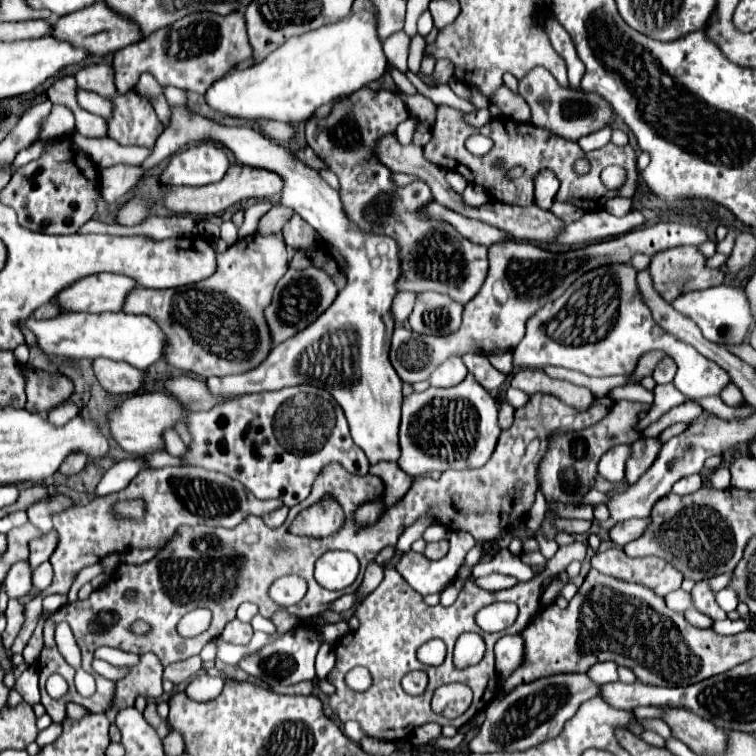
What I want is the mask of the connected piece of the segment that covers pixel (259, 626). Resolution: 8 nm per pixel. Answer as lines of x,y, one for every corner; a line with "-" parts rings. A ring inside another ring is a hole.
255,615
253,621
251,621
251,625
253,625
253,629
265,631
265,633
269,633
269,635
273,635
273,633
277,631
277,627
275,627
269,619
265,619
265,617
261,617
261,615

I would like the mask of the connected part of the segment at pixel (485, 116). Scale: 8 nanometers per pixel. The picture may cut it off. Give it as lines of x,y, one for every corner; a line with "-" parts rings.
480,109
476,113
470,113
465,116
467,123
474,127
481,127
491,119
488,109

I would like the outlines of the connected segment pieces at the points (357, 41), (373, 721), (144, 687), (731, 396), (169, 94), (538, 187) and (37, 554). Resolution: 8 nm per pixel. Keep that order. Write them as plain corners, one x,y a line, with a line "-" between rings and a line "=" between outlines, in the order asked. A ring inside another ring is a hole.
359,11
333,25
303,33
301,37
291,37
261,63
235,69
215,81
205,93
205,101
211,109
245,121
307,121
317,107
337,97
351,95
383,77
385,53
383,43
377,37
375,19
373,13
=
575,541
571,545
561,545
559,551
547,561
545,569
539,575
535,575
531,581
517,583
511,589
503,589
503,591
491,593
491,591
485,591
485,589
481,589
475,583
469,582
465,585
465,589
459,593
457,601
451,607
441,607
441,605
431,607
431,605
425,605
423,597
415,589
409,587
409,583
401,577
395,568
386,568
383,581
377,587
377,591
373,591
365,599
365,603
359,605
359,611
355,611
355,615
357,615
357,619
361,623
359,629
349,633
349,635
343,635
341,641
335,643
335,667
327,675
327,681
335,685
335,693
331,695
329,705
339,713
339,719
343,723
345,721
359,721
363,731
369,737
377,737
377,739
385,739
385,741
397,741
397,739
405,741
405,739
411,737
413,729
417,729
419,725
425,725
425,723
453,725
453,727
461,727
461,725
469,723
495,697
495,693
487,695
487,689
489,689
491,675
493,675
493,685
497,685
495,655
493,655
493,645
497,643
497,639
501,639
503,635
515,635
515,633
519,633
519,631
523,631
527,627
529,619
537,611
543,581
549,579
551,575
563,573
571,561
583,561
587,548
586,544
579,541
-
495,601
513,601
513,603
517,603
519,605
519,615
517,615
515,625
511,625
509,629
499,631
499,633
485,633
475,623
475,613
481,607
491,605
-
463,631
479,631
479,635
485,637
487,653
485,653
481,663
459,671
459,669
453,667
451,651
453,651
453,645
457,641
457,635
461,635
-
429,639
441,639
441,641
447,643
447,665
441,663
437,667
431,667
431,665
423,665
417,659
417,649
423,643
427,643
-
355,665
361,665
361,667
367,667
369,671
373,671
373,685
367,691
363,691
363,693
355,693
355,691
347,689
347,685
343,681
345,673
349,669
353,669
-
415,669
423,669
429,675
429,685
427,685
425,693
419,695
419,697
407,695
401,689
401,677
405,673
409,673
409,671
415,671
-
453,681
471,685
475,697
473,697
471,707
461,717
445,719
445,717
433,713
431,697
433,697
433,691
437,687
441,687
445,683
453,683
=
145,653
141,655
139,665
131,667
131,673
117,681
117,695
113,707
105,713
109,721
115,721
115,715
123,707
131,707
139,695
149,697
149,699
159,699
163,695
161,687
161,675
163,675
163,665
157,661
157,655
=
729,383
729,385
721,391
719,397
723,399
725,405
731,405
731,407
739,407
739,405
743,403
743,393
737,389
735,383
=
167,85
167,87
163,87
163,93
165,93
165,97
167,97
167,101
169,101
171,105
181,103
181,101
187,101
187,97
185,97
185,91
183,91
183,89
177,89
177,87
=
543,169
537,173
537,177
533,179
533,185
535,185
535,197
537,197
537,205
541,209
549,209
553,205
553,197
559,189
559,181
557,177
549,171
549,169
=
51,529
45,537
39,537
37,541
31,541
31,555
29,555
29,563
35,569
37,565
41,565
43,561
49,561
49,557
53,555
53,551
57,549
57,531

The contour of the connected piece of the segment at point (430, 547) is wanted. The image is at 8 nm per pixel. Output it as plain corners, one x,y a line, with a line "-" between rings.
443,539
443,541
435,541
435,543
427,543
423,555
427,559
441,559
441,557
445,557
447,551
449,551
449,541

